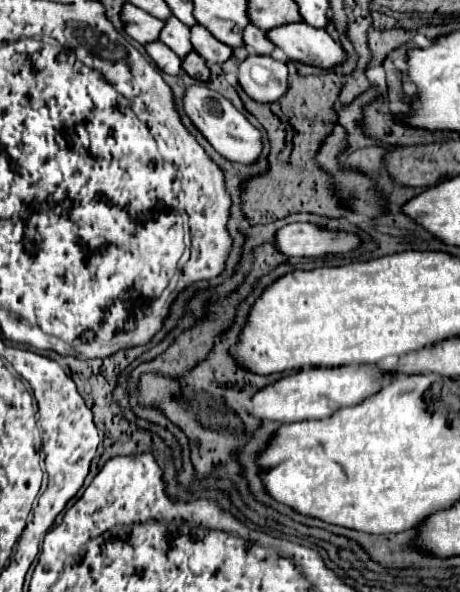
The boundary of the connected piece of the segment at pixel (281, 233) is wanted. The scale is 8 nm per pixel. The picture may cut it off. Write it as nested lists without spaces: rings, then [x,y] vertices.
[[[310,223],[284,225],[274,235],[274,247],[286,257],[320,257],[326,253],[346,253],[356,249],[358,235],[332,233]]]

